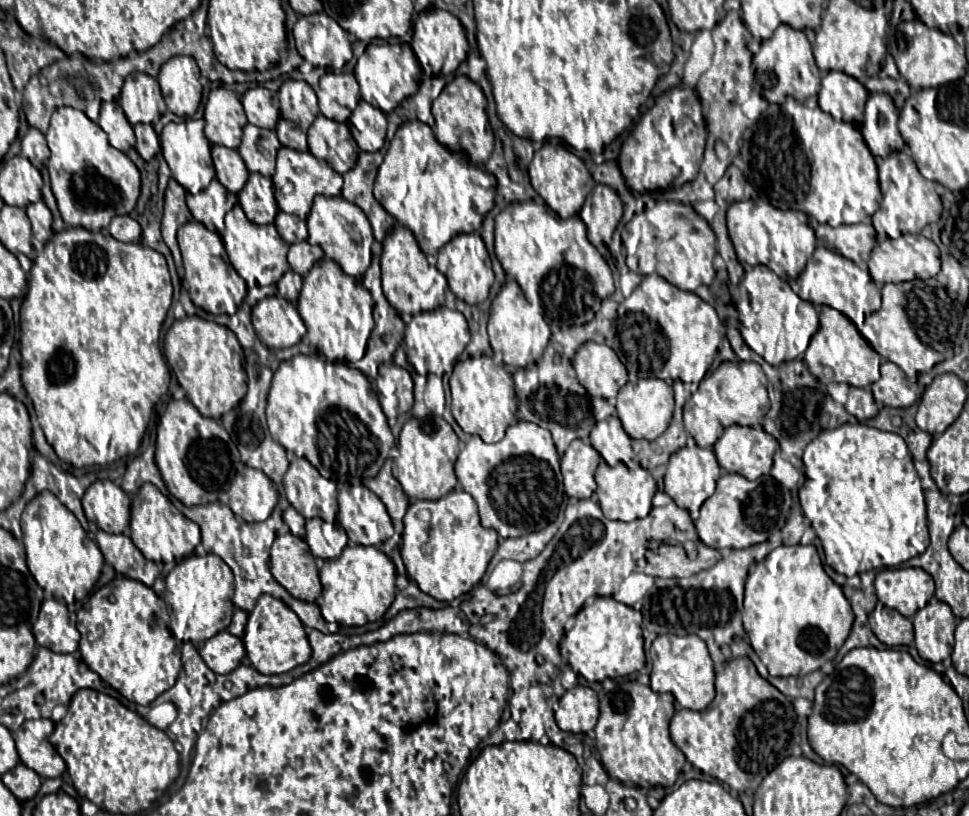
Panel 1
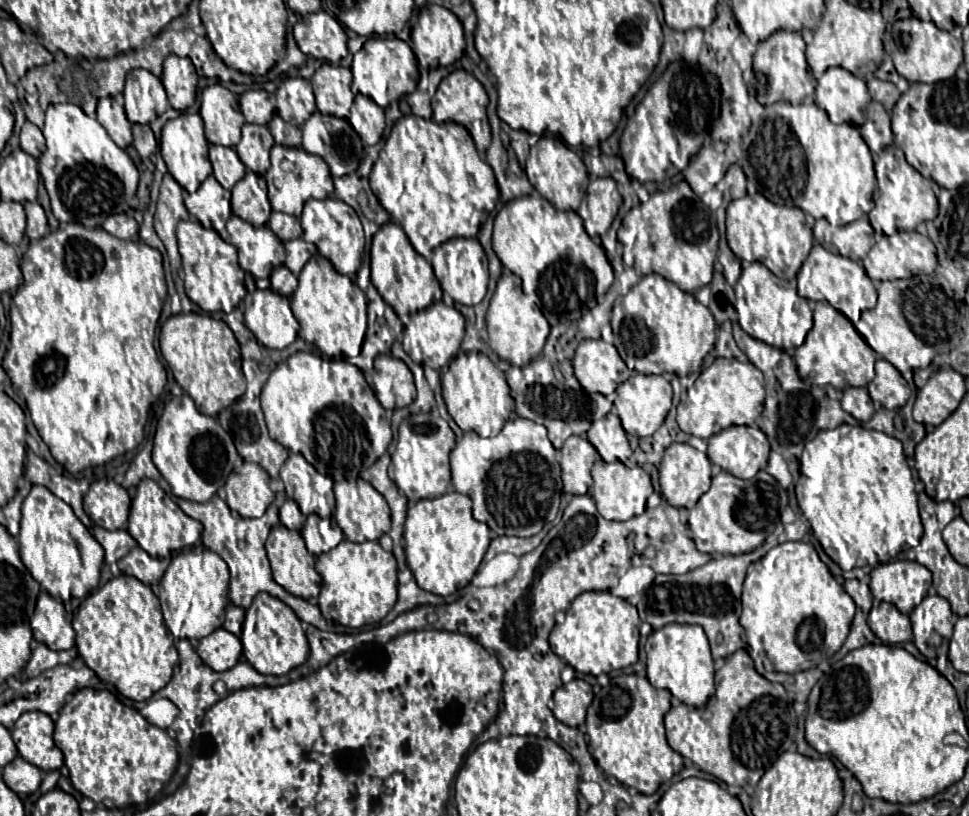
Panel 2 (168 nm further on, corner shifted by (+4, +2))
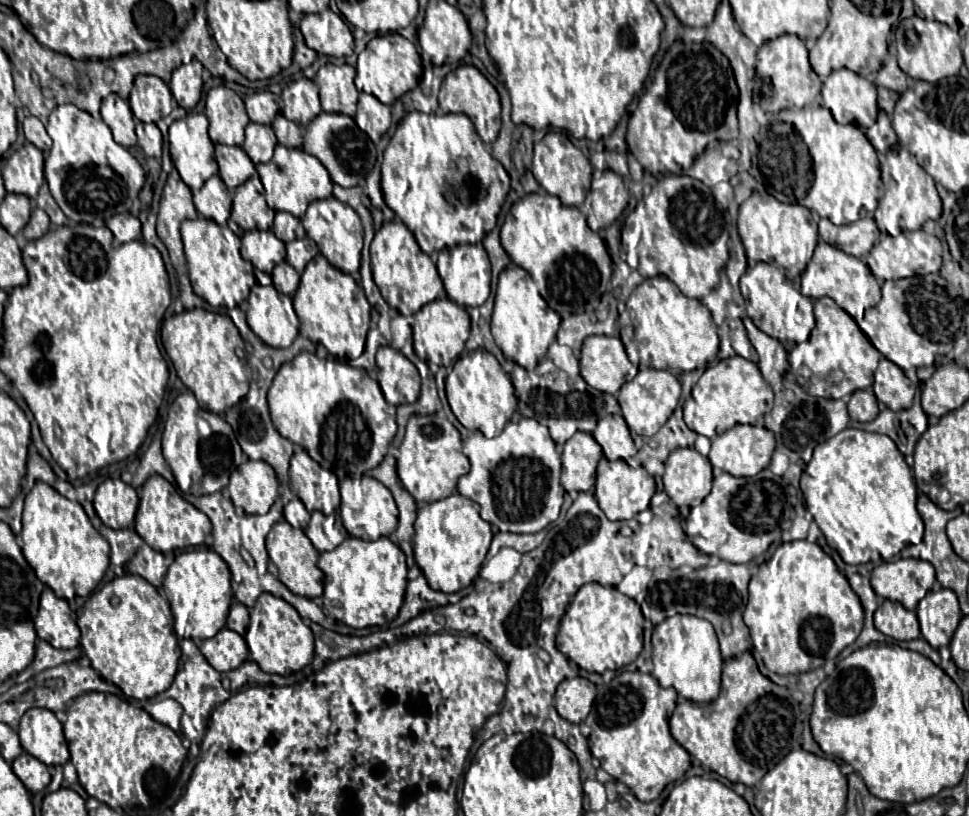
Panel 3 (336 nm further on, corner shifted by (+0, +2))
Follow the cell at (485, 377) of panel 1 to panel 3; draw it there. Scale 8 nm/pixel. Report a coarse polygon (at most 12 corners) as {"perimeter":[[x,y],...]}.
{"perimeter":[[488,351],[464,353],[445,391],[466,429],[498,435],[518,405]]}

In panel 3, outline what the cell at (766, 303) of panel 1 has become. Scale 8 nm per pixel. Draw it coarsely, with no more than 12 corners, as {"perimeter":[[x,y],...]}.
{"perimeter":[[768,263],[739,287],[747,316],[780,343],[816,325],[812,299]]}

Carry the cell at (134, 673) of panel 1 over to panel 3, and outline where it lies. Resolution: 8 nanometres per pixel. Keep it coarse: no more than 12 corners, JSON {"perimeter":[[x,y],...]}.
{"perimeter":[[138,575],[78,617],[92,667],[134,699],[174,681],[170,603]]}

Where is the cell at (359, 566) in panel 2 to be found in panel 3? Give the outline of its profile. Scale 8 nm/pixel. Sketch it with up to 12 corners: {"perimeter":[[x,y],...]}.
{"perimeter":[[388,537],[322,553],[323,611],[351,628],[400,611],[406,557]]}

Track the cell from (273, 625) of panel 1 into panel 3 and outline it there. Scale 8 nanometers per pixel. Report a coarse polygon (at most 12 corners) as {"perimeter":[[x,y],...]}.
{"perimeter":[[262,593],[244,639],[286,677],[310,665],[314,637],[290,603]]}

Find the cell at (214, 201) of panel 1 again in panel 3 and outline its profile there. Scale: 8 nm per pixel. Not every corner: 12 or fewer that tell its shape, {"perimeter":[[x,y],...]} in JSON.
{"perimeter":[[210,177],[194,193],[194,207],[206,219],[226,225],[232,199],[228,187]]}

